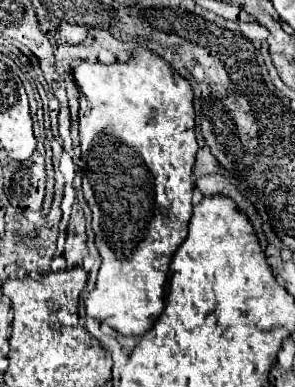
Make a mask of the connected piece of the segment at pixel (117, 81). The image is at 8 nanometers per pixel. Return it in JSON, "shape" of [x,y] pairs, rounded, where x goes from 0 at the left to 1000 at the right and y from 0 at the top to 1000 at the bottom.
{"shape":[[[471,124],[458,134],[458,145],[410,165],[390,160],[376,171],[356,165],[308,165],[308,160],[247,160],[247,202],[268,222],[275,238],[275,274],[268,274],[268,362],[275,362],[275,408],[288,419],[281,434],[281,501],[288,517],[315,548],[315,599],[322,599],[322,636],[329,651],[342,661],[342,693],[336,693],[336,713],[329,713],[329,734],[322,749],[295,765],[288,775],[288,801],[302,822],[322,822],[329,832],[356,832],[369,837],[369,848],[397,853],[417,868],[451,868],[471,873],[485,858],[498,858],[525,827],[546,817],[553,796],[559,796],[559,734],[566,734],[566,703],[573,703],[573,682],[580,667],[593,656],[593,646],[607,641],[607,630],[634,615],[634,579],[647,563],[647,506],[654,506],[654,475],[647,475],[647,439],[661,424],[661,403],[668,403],[668,367],[661,367],[661,284],[654,284],[654,233],[641,222],[641,212],[607,196],[566,160],[553,160],[539,145],[512,140],[492,124]]]}

